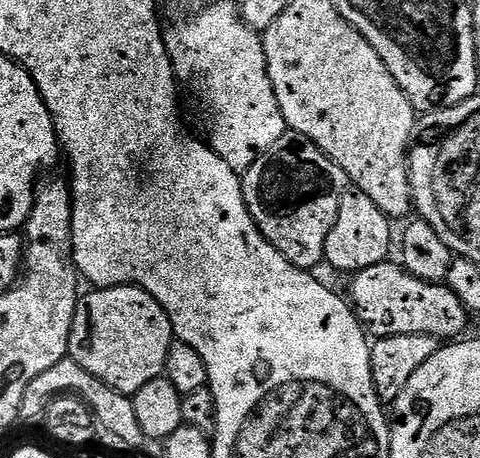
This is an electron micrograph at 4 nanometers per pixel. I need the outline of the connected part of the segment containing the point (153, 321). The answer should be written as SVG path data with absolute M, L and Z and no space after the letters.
M102 287L89 289L77 301L75 315L71 321L69 334L68 358L74 359L87 373L91 373L99 381L103 381L111 389L132 397L147 381L160 379L165 373L167 349L175 341L173 326L167 313L142 287Z

